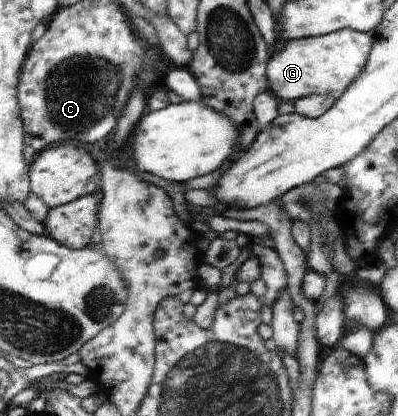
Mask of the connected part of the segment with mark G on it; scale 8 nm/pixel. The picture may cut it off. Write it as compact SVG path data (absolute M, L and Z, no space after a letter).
M351 28L341 29L319 37L288 40L283 47L272 52L266 68L269 91L279 101L293 103L300 98L311 95L332 96L338 99L347 87L361 74L367 64L373 44L373 33L357 32Z

